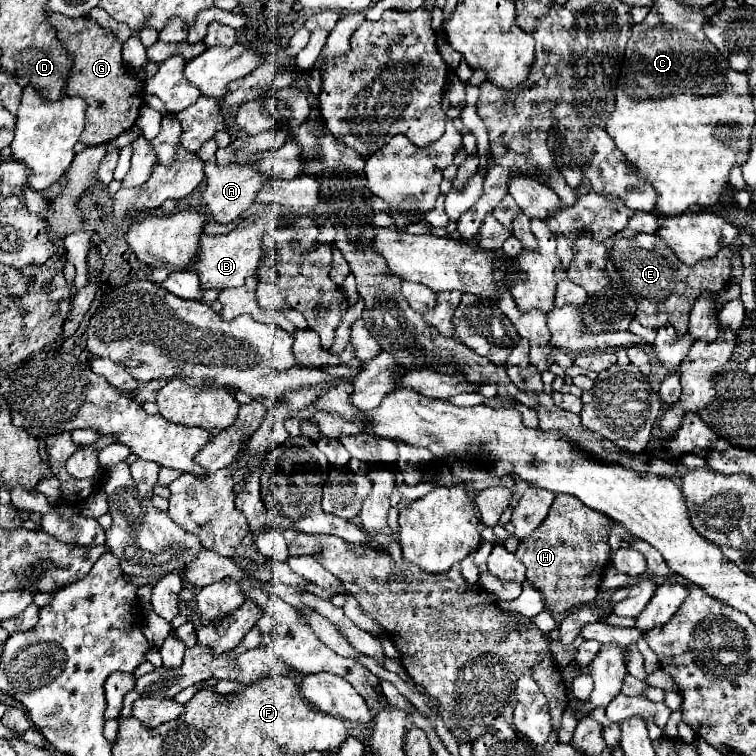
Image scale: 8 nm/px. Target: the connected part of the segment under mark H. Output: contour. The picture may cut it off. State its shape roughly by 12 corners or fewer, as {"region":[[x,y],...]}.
{"region":[[557,494],[515,556],[553,614],[595,600],[605,514]]}

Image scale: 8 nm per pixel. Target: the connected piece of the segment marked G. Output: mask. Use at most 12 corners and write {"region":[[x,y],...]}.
{"region":[[51,14],[75,58],[67,94],[89,104],[85,146],[131,130],[143,80],[89,16]]}

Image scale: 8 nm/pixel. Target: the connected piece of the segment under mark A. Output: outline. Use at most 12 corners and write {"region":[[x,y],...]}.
{"region":[[205,162],[203,202],[221,224],[239,218],[269,180],[243,164]]}

